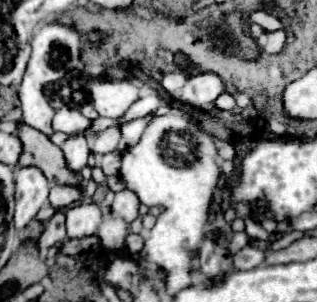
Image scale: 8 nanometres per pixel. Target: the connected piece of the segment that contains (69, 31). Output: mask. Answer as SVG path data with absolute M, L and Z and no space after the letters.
M58 20L46 22L42 24L32 40L32 56L28 60L22 84L18 88L18 98L20 98L20 106L22 106L22 122L40 130L42 134L50 136L54 130L50 126L52 116L54 116L54 108L50 106L50 98L44 94L48 84L54 84L58 80L62 80L66 74L74 72L80 68L80 52L84 48L84 34L78 32L74 26L70 24L62 24Z

